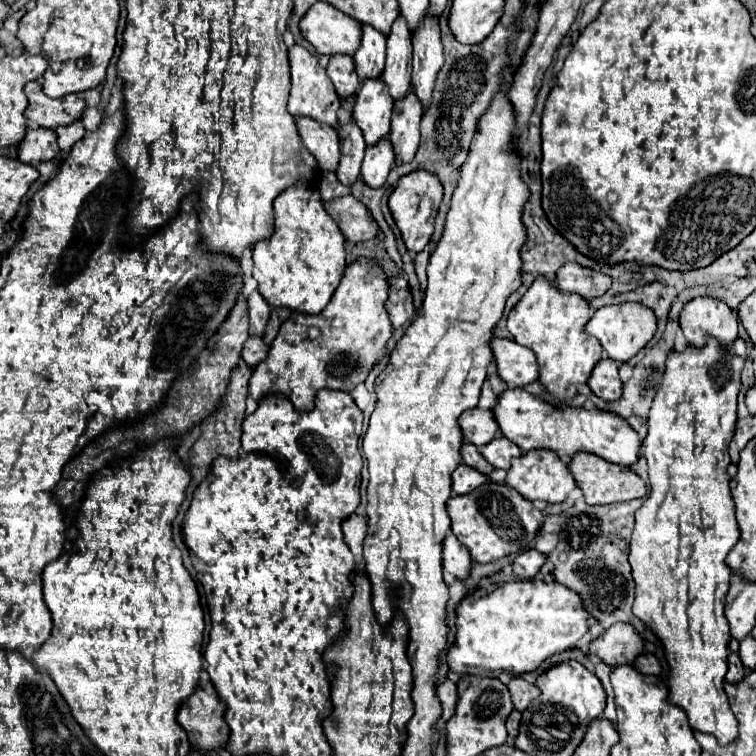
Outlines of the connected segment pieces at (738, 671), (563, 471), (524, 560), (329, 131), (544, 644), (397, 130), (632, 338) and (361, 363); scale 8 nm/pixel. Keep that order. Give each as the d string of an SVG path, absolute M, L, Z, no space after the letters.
M730 653L730 655L728 655L726 681L728 681L728 683L738 683L744 675L746 675L746 671L744 671L744 667L742 667L742 661L740 661L738 653Z
M532 449L516 457L516 461L512 461L512 467L508 469L506 483L528 501L544 499L548 503L562 503L568 497L568 493L576 487L568 465L550 449Z
M528 549L524 553L520 553L514 563L512 563L512 571L516 577L520 579L532 579L536 577L536 573L540 571L540 567L544 565L546 561L546 555L538 553L536 549Z
M308 117L296 119L296 127L304 147L316 157L320 171L336 171L340 163L338 131L330 125L320 125Z
M510 581L502 587L494 589L476 589L464 597L464 601L456 609L456 641L448 651L448 665L450 671L456 675L478 675L478 677L500 677L502 673L508 675L522 675L528 671L538 669L550 655L562 653L576 645L576 641L588 631L586 625L588 613L570 589L564 585L544 583L544 581Z
M410 89L406 97L394 103L392 113L392 131L390 141L396 151L396 165L410 161L416 155L420 143L420 119L422 119L422 105L416 93Z
M618 303L618 305L608 305L608 307L600 307L594 317L588 321L586 331L596 337L600 341L600 345L604 347L606 355L610 359L614 359L616 363L624 363L630 357L634 357L656 333L656 315L652 309L648 309L642 303Z
M360 257L354 263L346 267L346 273L332 295L328 307L318 315L308 313L292 313L280 327L278 337L272 341L268 357L256 365L252 379L250 379L250 395L260 401L264 395L270 393L282 393L286 395L298 411L310 411L314 407L314 395L318 389L340 389L340 391L352 391L358 383L364 383L370 369L384 357L386 343L392 337L392 325L388 319L388 275L384 269L374 261Z

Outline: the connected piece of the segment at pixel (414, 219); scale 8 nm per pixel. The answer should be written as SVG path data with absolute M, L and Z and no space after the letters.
M412 171L412 173L400 177L396 189L392 191L392 195L388 199L388 207L392 211L392 217L398 225L410 253L420 253L428 245L432 231L434 231L434 207L440 205L442 195L444 195L442 183L438 181L436 175L432 175L428 171Z

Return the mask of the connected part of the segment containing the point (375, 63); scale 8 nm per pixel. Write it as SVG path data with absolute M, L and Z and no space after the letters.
M362 25L362 45L354 55L356 71L362 77L380 77L386 59L386 37L372 25Z

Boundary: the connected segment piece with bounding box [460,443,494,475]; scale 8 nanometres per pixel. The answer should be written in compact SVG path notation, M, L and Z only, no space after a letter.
M468 443L468 445L462 445L460 453L462 453L462 461L464 461L468 467L474 467L474 469L478 469L478 471L484 473L484 475L490 475L490 473L494 471L494 467L488 465L488 461L484 461L482 453L480 453L474 445L470 445L470 443Z

